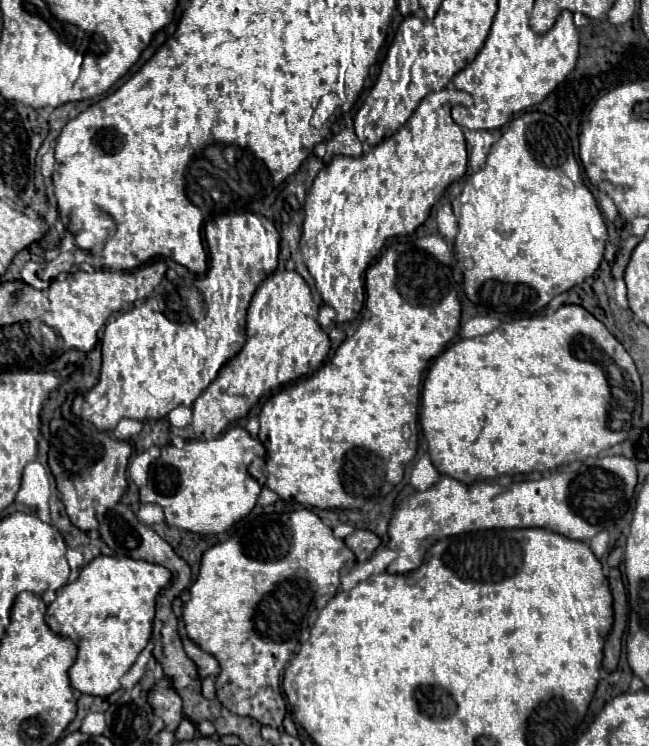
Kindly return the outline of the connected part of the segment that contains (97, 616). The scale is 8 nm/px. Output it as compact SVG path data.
M99 555L81 569L77 581L57 591L57 599L47 607L45 623L53 633L69 637L79 649L77 661L69 669L71 685L77 691L107 697L121 687L121 677L151 639L155 599L171 583L171 577L171 571L157 563Z

